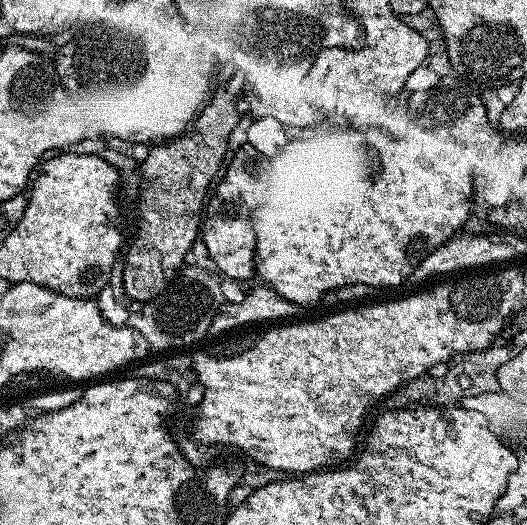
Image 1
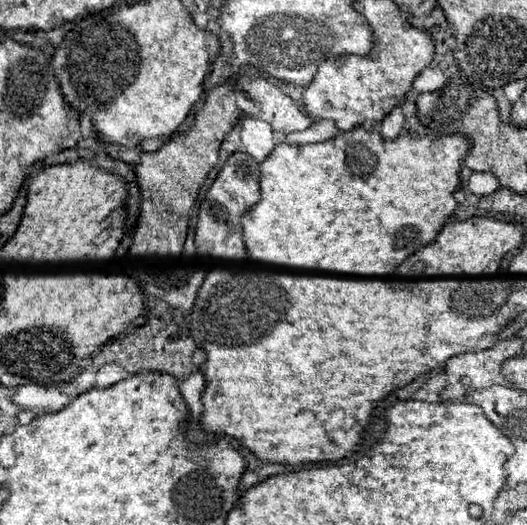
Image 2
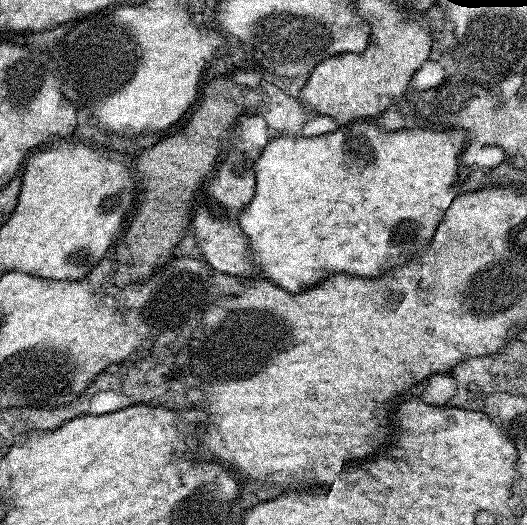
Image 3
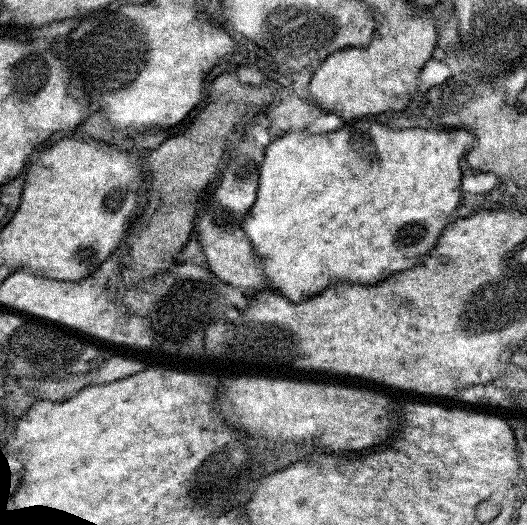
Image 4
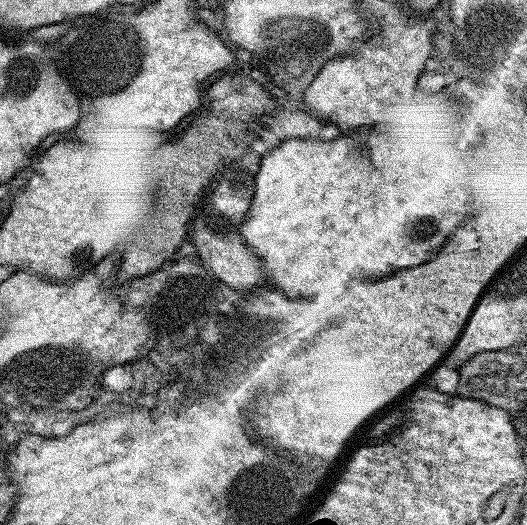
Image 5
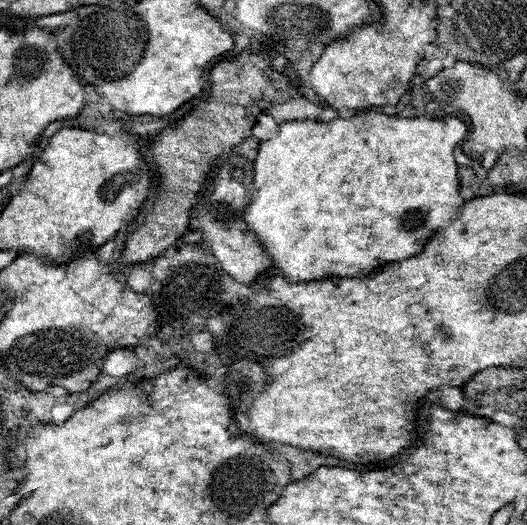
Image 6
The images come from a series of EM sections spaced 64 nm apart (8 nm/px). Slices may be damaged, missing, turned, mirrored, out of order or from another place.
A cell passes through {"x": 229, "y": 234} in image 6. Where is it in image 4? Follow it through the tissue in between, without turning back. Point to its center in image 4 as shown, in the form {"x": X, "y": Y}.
{"x": 221, "y": 234}

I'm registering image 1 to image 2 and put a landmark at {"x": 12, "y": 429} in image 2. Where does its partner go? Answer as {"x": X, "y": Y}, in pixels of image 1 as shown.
{"x": 16, "y": 428}

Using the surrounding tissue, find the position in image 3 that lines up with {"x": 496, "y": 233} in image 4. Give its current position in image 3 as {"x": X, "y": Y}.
{"x": 504, "y": 207}

